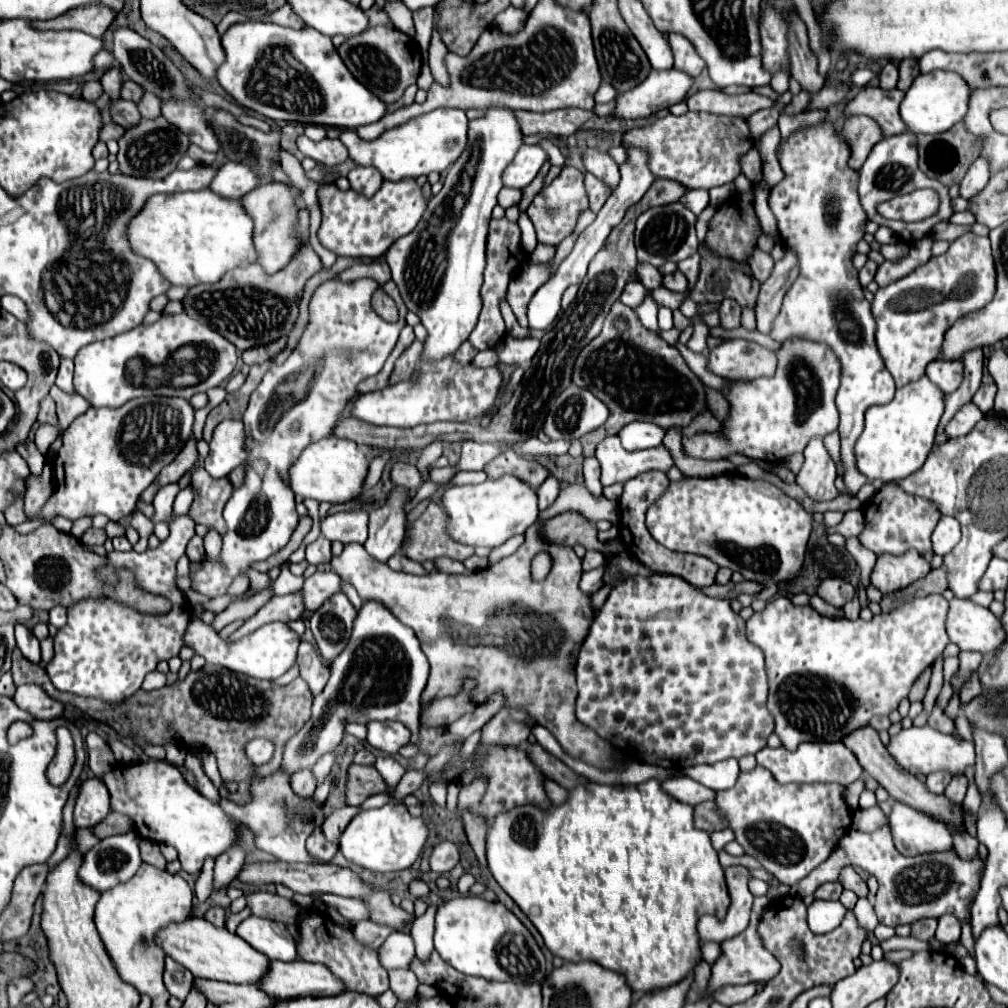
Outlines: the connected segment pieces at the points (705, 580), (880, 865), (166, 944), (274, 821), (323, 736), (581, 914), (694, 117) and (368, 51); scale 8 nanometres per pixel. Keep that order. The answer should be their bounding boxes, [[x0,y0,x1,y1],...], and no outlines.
[[620,472,718,586],[790,828,982,926],[154,916,268,984],[222,770,324,864],[280,602,428,776],[486,780,730,992],[622,112,752,190],[338,26,422,104]]

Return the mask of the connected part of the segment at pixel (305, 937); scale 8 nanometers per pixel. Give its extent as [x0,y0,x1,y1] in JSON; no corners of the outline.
[298,912,388,996]

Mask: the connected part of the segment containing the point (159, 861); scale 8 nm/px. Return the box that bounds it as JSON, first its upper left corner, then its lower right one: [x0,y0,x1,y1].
[140,840,166,870]

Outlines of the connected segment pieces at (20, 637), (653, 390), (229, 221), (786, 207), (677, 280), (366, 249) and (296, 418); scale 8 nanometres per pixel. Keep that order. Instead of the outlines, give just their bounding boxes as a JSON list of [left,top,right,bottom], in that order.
[[16,624,40,664],[572,300,706,456],[126,190,256,286],[768,120,896,496],[662,270,688,292],[318,180,426,256],[192,278,406,598]]

